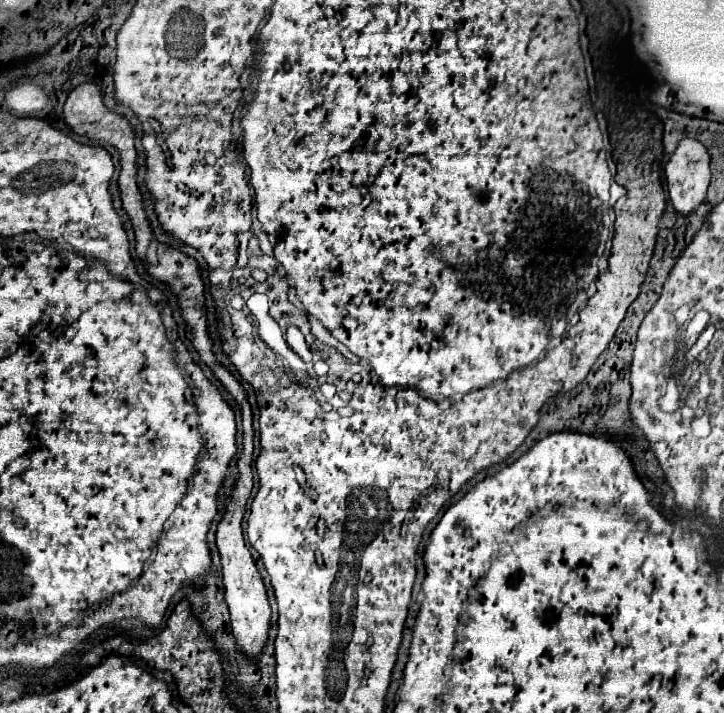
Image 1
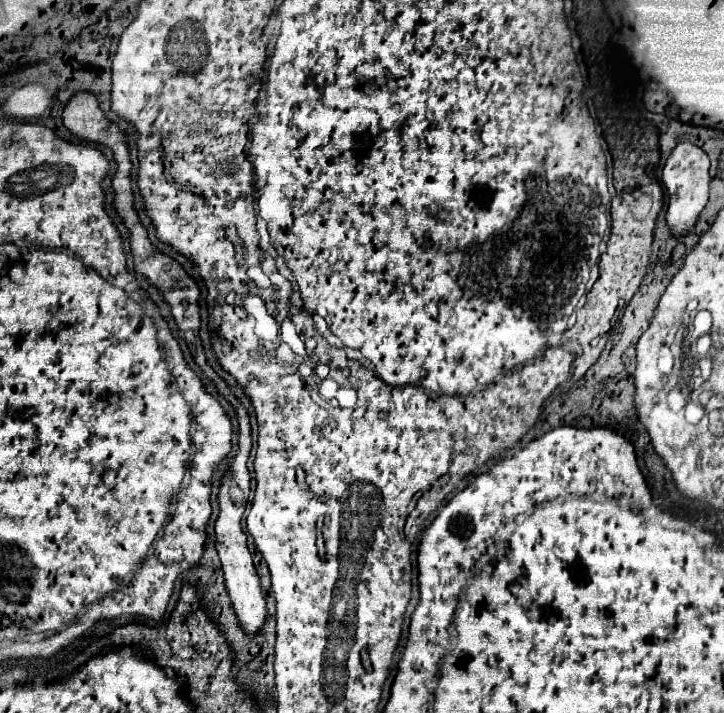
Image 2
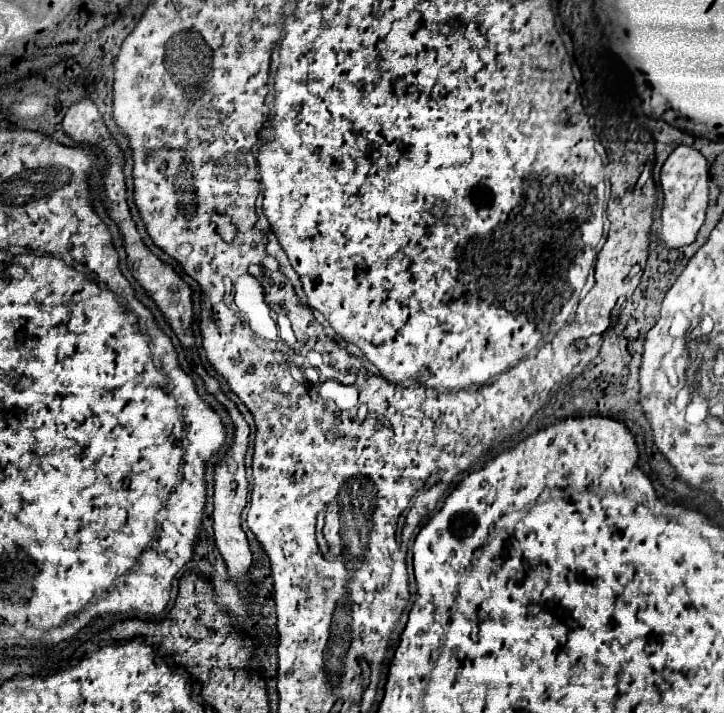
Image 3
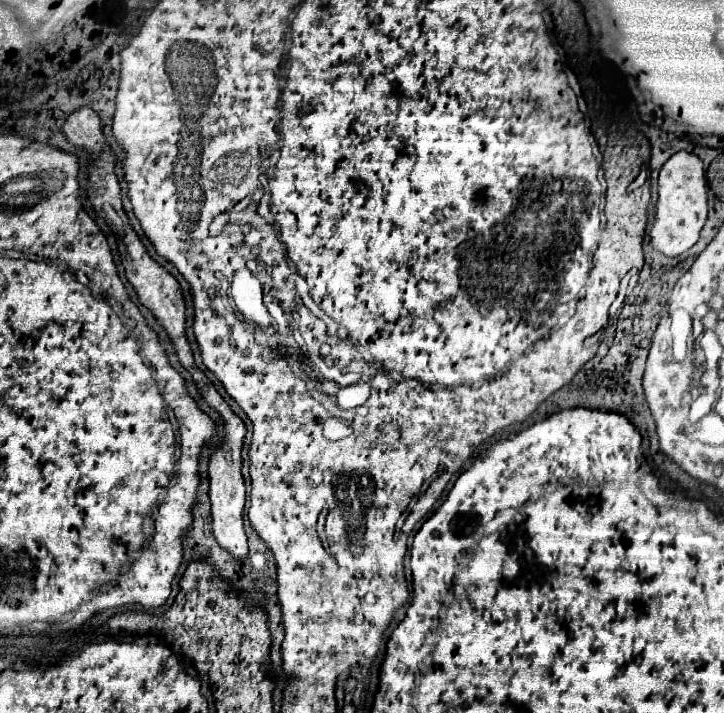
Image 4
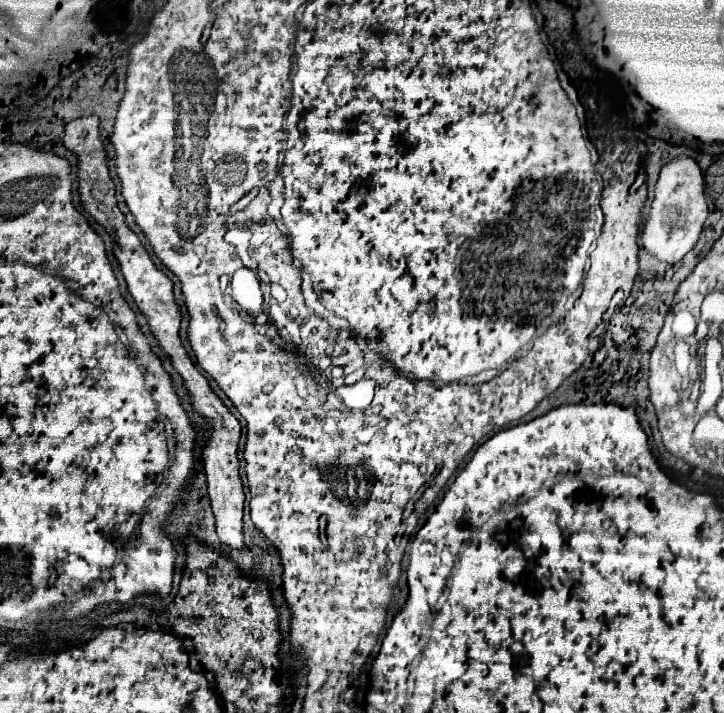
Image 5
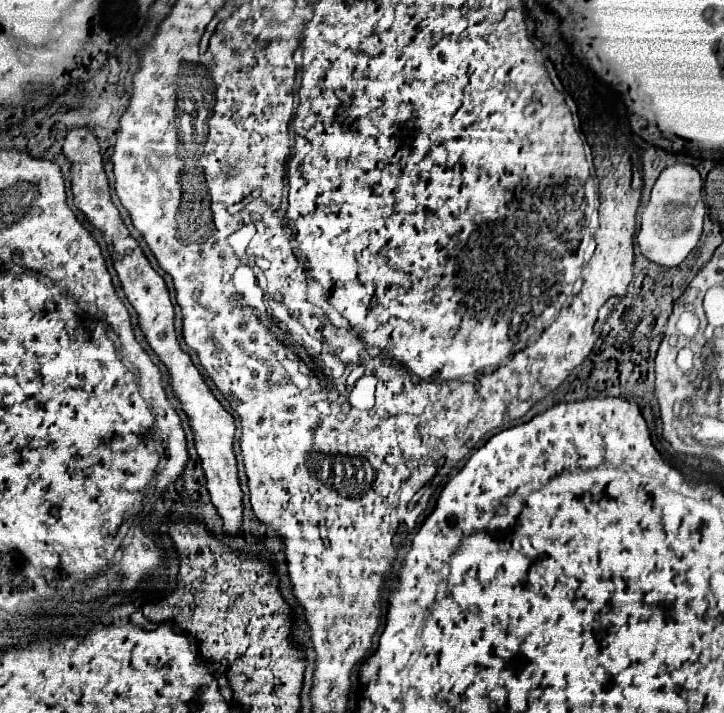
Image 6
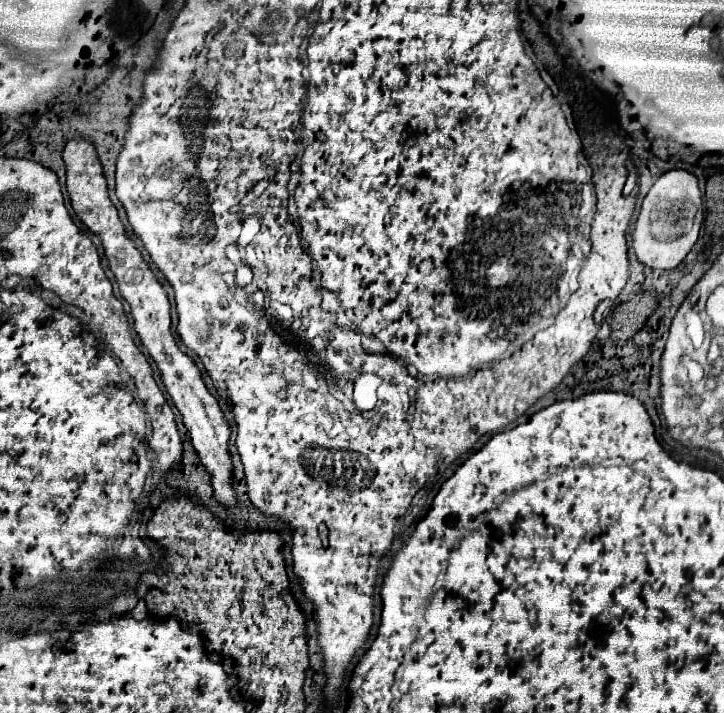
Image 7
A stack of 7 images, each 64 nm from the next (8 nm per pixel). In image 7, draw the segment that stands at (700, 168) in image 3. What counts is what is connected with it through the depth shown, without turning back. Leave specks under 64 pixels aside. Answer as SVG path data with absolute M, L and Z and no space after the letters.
M668 170L654 182L642 202L642 210L632 232L632 248L636 250L638 260L650 268L676 268L696 244L702 222L704 208L698 178L688 170Z

